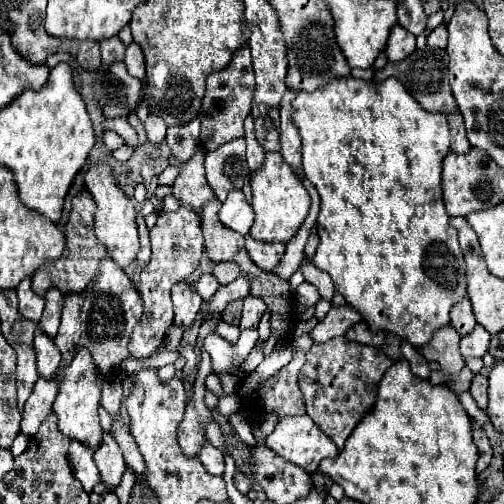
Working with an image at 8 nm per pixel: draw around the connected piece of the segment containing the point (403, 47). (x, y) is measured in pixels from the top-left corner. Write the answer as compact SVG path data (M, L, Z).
M394 26L392 34L388 38L388 46L386 46L388 62L404 60L414 50L416 50L416 36L410 34L410 32L406 32L402 26Z

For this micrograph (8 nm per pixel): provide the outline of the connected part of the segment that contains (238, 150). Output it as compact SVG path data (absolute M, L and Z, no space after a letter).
M244 138L232 140L218 148L218 152L206 154L206 178L218 200L226 200L228 192L242 188L248 176L246 166L246 142Z

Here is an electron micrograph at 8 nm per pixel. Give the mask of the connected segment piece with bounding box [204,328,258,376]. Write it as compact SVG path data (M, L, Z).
M256 328L242 330L236 344L228 344L216 332L206 336L204 348L212 356L212 372L218 374L218 376L220 374L230 374L234 366L242 364L248 358L256 340L258 340Z

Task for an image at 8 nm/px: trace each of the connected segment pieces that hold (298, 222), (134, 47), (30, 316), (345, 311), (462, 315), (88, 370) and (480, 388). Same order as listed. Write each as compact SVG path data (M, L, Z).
M268 152L260 170L252 172L252 194L254 194L252 208L256 212L256 220L254 220L254 226L250 228L250 236L260 242L286 244L302 226L310 208L310 196L302 186L302 180L284 162L280 152Z
M130 44L126 48L126 58L124 58L124 64L126 64L126 70L130 72L130 76L138 78L138 80L144 80L144 56L142 56L142 50L138 44Z
M24 278L18 284L16 294L18 294L18 312L22 314L22 318L38 322L42 316L42 310L44 310L44 298L40 298L32 292L30 278Z
M332 306L330 312L324 316L322 322L316 324L316 328L312 330L312 340L314 344L322 344L326 340L332 340L334 336L344 336L354 324L358 324L362 320L362 316L358 312L354 312L352 306Z
M464 298L460 304L456 304L452 308L452 326L456 328L456 332L460 336L472 332L472 328L476 326L476 320L474 320L474 314L472 314L472 306L470 306L470 300Z
M78 348L74 360L66 366L62 380L58 382L60 394L54 402L54 414L58 416L58 428L62 434L68 438L74 438L82 444L86 444L90 450L96 450L102 444L102 426L100 426L100 416L98 416L98 406L100 406L100 386L102 386L102 374L96 374L96 366L92 362L92 356L86 348Z
M476 374L474 376L474 382L470 386L470 394L474 396L476 404L482 410L486 410L486 406L488 406L488 378L484 378L482 374Z

